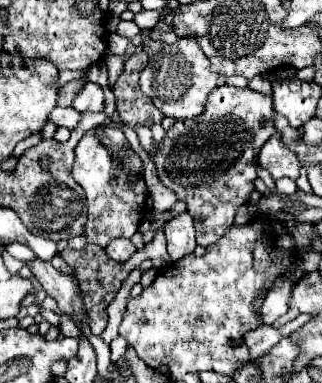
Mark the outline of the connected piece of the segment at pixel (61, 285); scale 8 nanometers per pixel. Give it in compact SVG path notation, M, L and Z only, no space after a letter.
M39 258L29 260L27 266L29 266L31 274L39 280L39 284L41 284L41 288L47 292L47 296L55 298L55 302L59 304L59 308L61 308L63 312L67 312L67 314L77 322L77 318L73 316L73 310L79 310L81 316L83 316L85 322L87 322L87 316L85 316L85 312L83 312L83 308L81 308L81 296L79 296L79 292L77 292L77 282L75 282L73 276L63 276L63 274L59 274L59 272L51 266L51 262L43 262L43 260L39 260Z

